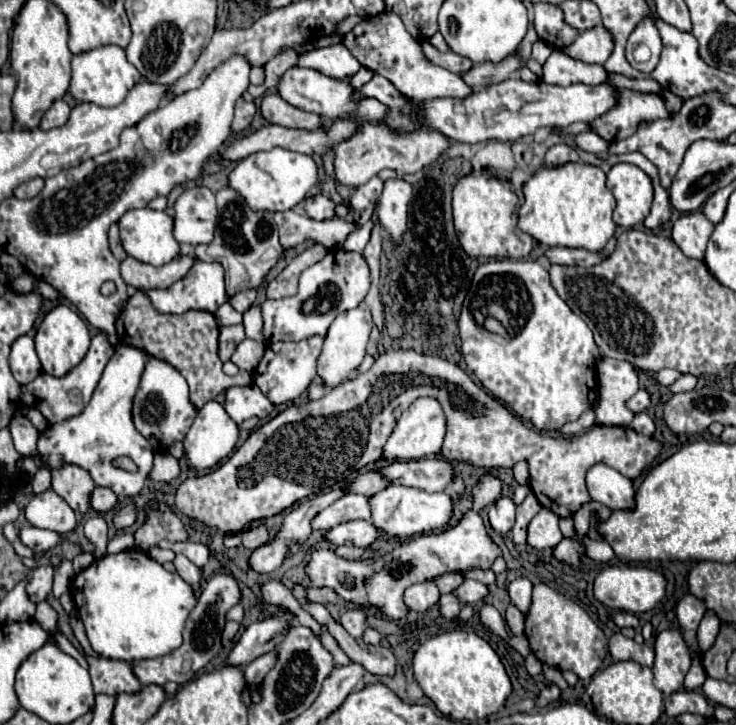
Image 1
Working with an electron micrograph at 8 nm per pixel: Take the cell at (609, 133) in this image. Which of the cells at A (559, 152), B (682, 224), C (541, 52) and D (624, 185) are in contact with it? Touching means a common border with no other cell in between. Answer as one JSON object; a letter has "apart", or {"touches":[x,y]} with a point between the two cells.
{"A":"apart","B":"apart","C":"apart","D":"apart"}

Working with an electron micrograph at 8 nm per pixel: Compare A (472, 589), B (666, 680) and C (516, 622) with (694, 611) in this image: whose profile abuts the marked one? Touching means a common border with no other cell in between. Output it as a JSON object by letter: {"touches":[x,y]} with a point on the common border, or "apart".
{"A":"apart","B":{"touches":[686,642]},"C":"apart"}

